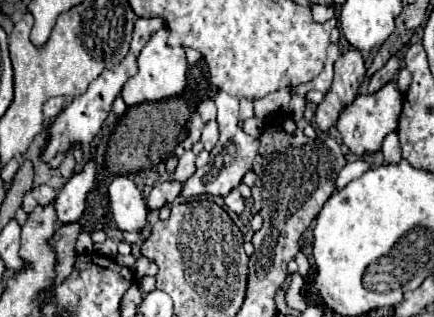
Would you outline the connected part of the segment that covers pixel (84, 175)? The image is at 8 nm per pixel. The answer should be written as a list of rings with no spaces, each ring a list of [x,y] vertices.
[[[87,162],[81,172],[73,174],[73,178],[63,186],[63,190],[55,198],[55,214],[57,224],[77,222],[85,210],[87,192],[95,182],[95,162]]]

